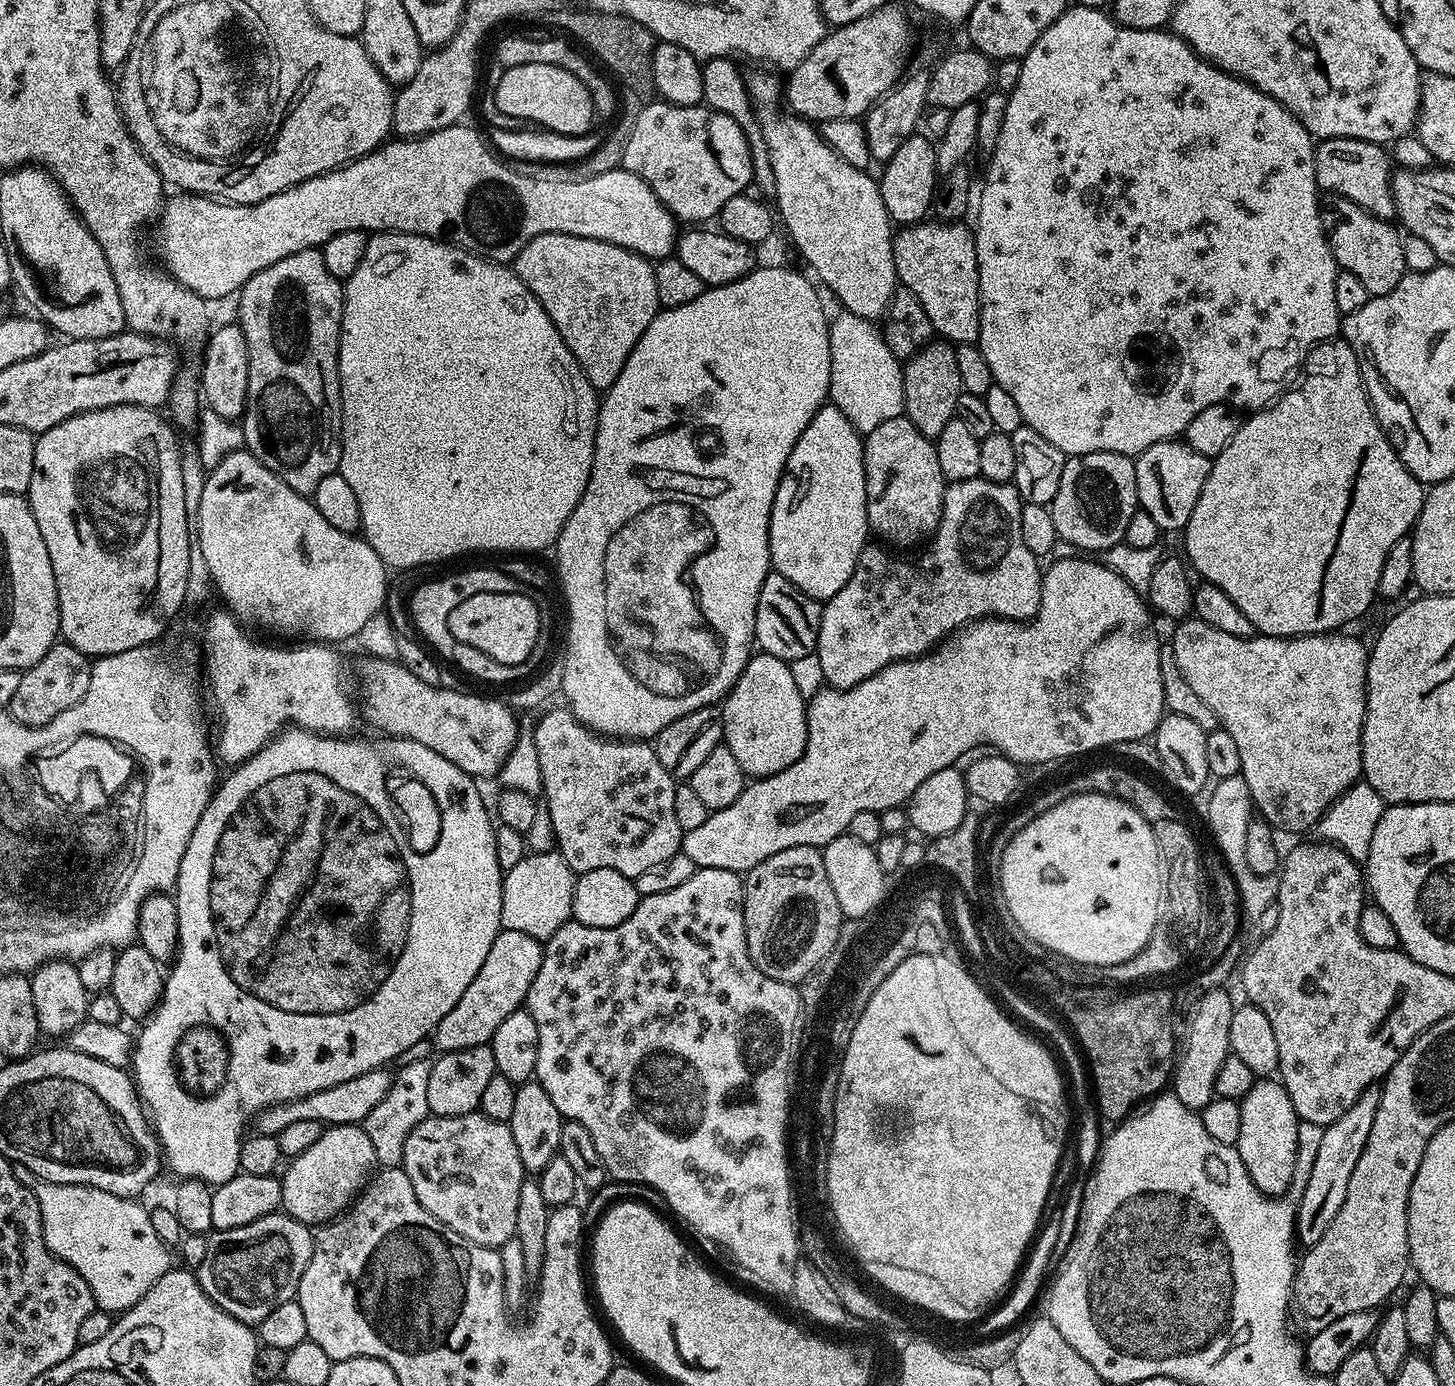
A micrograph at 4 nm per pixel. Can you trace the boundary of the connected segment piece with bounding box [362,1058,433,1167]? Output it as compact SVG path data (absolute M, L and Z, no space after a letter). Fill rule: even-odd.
M420 1058L404 1065L393 1075L390 1090L374 1110L367 1115L362 1125L370 1142L373 1143L376 1161L381 1167L399 1167L406 1138L414 1126L425 1120L429 1113L427 1087L430 1084L432 1060Z

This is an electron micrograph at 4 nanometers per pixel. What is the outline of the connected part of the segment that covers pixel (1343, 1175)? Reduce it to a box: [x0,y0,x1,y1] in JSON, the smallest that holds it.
[1295,1086,1380,1246]

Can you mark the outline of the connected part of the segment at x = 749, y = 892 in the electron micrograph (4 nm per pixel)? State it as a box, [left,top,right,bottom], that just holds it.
[743,846,846,985]

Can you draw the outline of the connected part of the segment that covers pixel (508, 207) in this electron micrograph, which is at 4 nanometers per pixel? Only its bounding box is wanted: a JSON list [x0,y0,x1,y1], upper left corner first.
[158,122,678,302]

